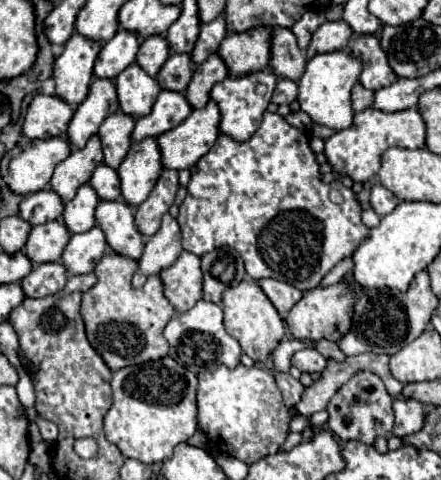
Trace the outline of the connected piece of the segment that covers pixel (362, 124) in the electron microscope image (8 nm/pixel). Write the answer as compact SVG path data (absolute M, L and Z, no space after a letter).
M365 109L355 113L353 125L349 129L337 131L333 137L325 141L325 157L335 175L347 175L355 183L371 181L379 171L381 155L389 147L405 147L419 149L425 145L425 123L417 109L405 109L397 113L383 113L377 109Z

